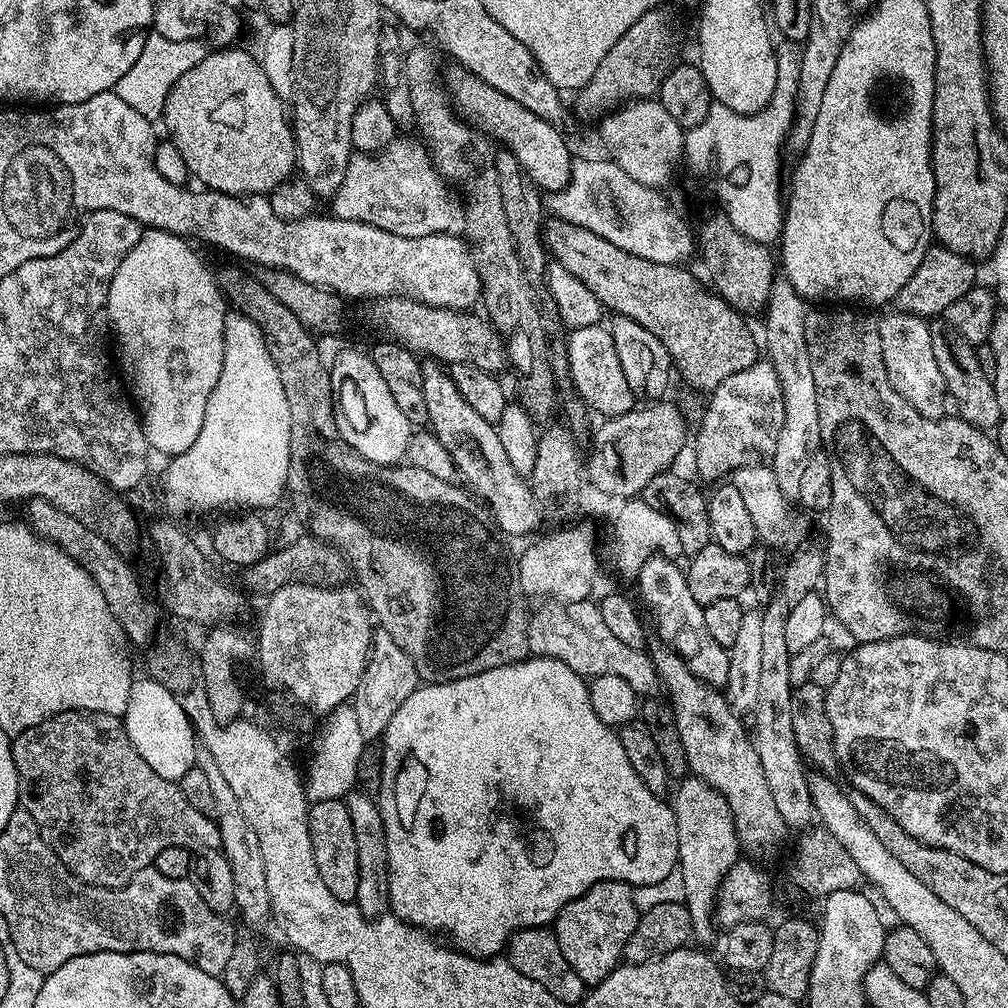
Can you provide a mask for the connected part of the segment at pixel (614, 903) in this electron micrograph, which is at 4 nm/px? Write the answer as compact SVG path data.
M603 880L590 886L586 894L574 898L574 902L565 906L555 918L558 946L562 946L566 962L570 962L574 974L582 978L585 986L602 983L621 963L626 942L640 920L632 889L633 885L623 884L620 880Z

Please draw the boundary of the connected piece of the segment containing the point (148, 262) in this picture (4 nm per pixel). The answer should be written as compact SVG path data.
M149 227L141 235L140 241L128 251L126 258L122 258L122 266L118 266L118 270L114 270L114 278L110 282L110 294L108 295L108 323L111 335L114 337L114 356L118 361L119 371L122 373L123 379L130 389L131 399L138 409L140 424L148 439L149 449L153 453L161 452L164 458L177 456L190 450L190 446L194 446L194 438L198 438L198 430L202 430L202 422L206 418L206 402L210 402L210 394L214 394L214 386L218 386L218 378L222 374L226 301L223 294L220 293L220 287L216 284L213 269L208 269L200 261L199 254L188 244L191 243L185 237Z

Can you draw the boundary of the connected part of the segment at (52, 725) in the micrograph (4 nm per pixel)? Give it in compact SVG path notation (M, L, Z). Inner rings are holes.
M63 712L54 718L46 718L46 722L38 722L38 726L30 726L30 730L19 732L15 736L12 740L12 757L18 770L19 807L26 809L30 818L38 822L38 830L50 846L50 850L54 850L56 857L84 884L93 884L99 888L124 888L134 878L134 874L153 867L158 854L162 854L162 850L167 850L170 846L182 846L193 850L220 847L220 828L216 825L215 819L202 814L202 810L194 810L194 806L186 802L186 794L182 794L179 783L154 774L154 770L146 766L142 754L134 750L134 742L130 742L121 717L101 712Z

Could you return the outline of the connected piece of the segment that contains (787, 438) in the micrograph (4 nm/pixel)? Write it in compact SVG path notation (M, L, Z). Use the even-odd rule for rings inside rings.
M776 278L769 292L769 300L764 316L764 340L762 336L762 348L768 351L767 363L774 366L778 374L778 382L782 386L784 395L784 417L782 418L782 430L778 430L778 446L774 446L774 454L770 457L770 465L776 478L779 489L785 497L795 498L798 494L798 485L810 457L815 452L821 451L820 427L818 426L818 394L814 390L814 369L810 367L810 350L806 346L806 318L809 309L806 307L804 297L798 295L794 286L785 278Z

